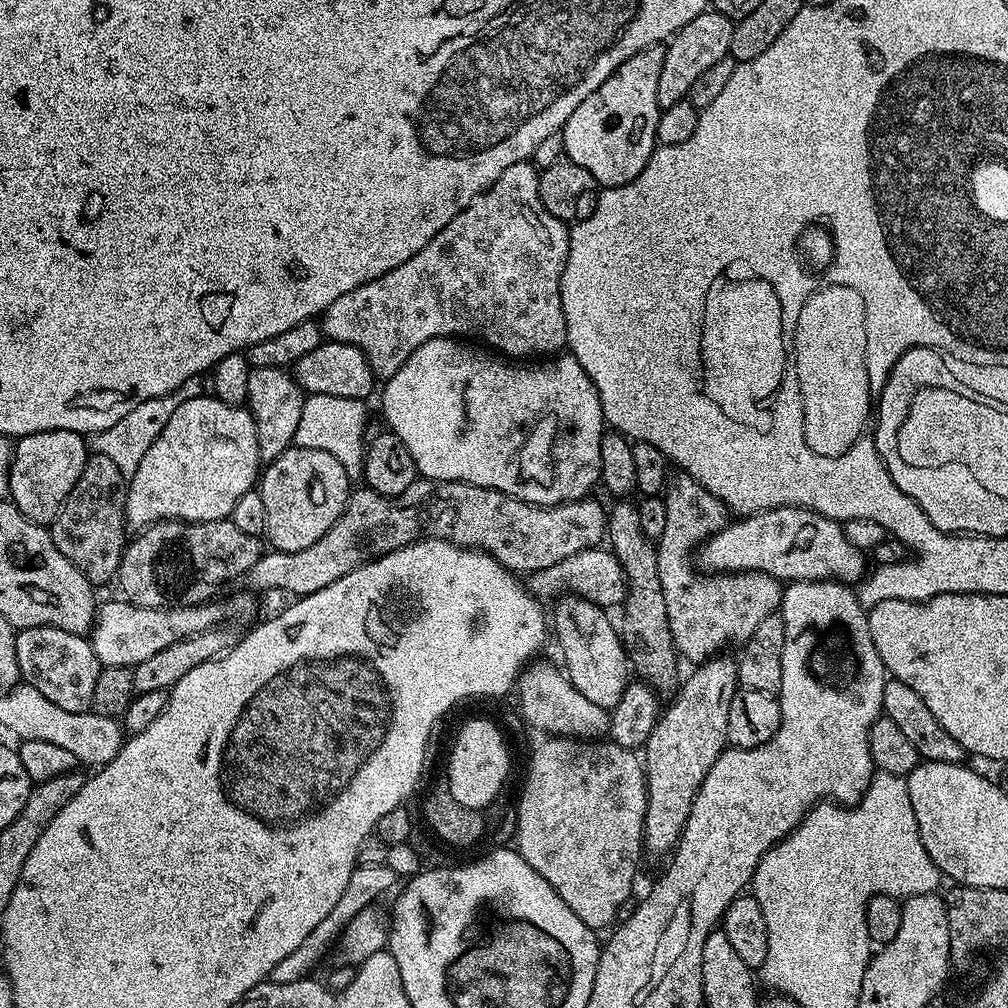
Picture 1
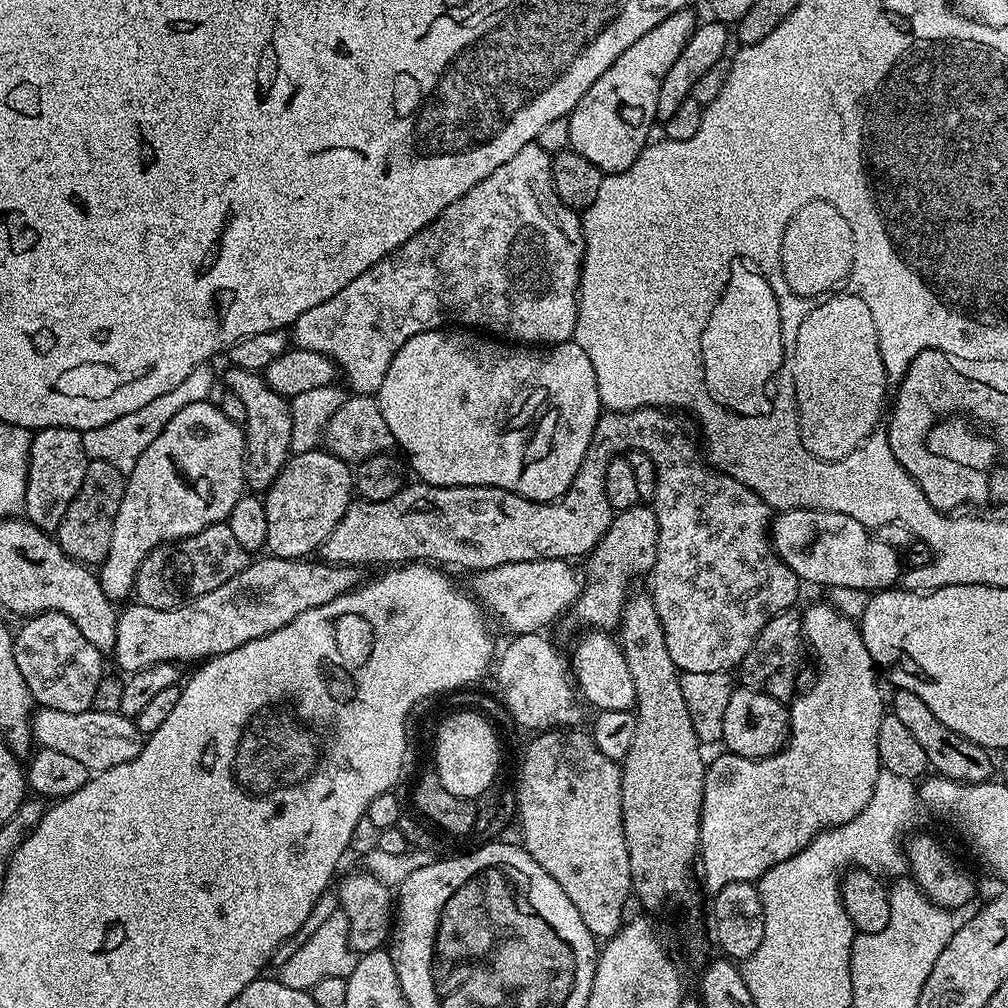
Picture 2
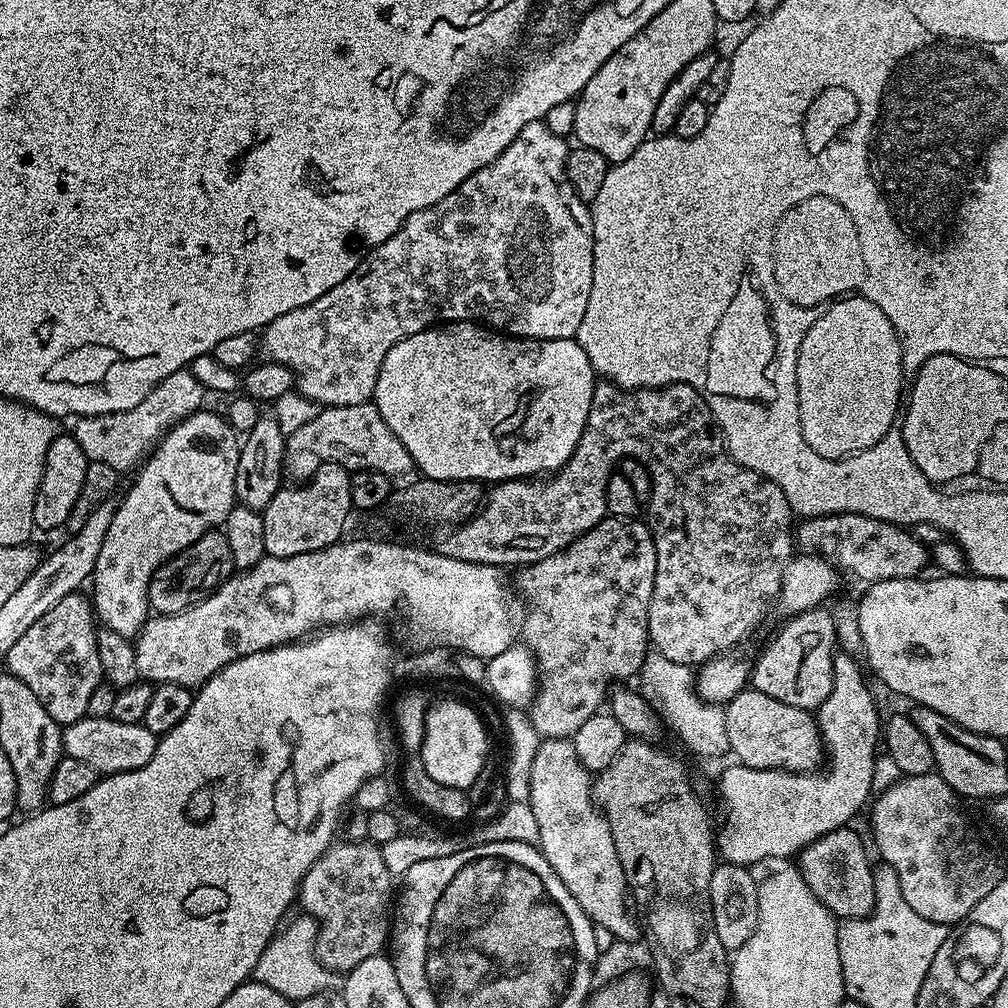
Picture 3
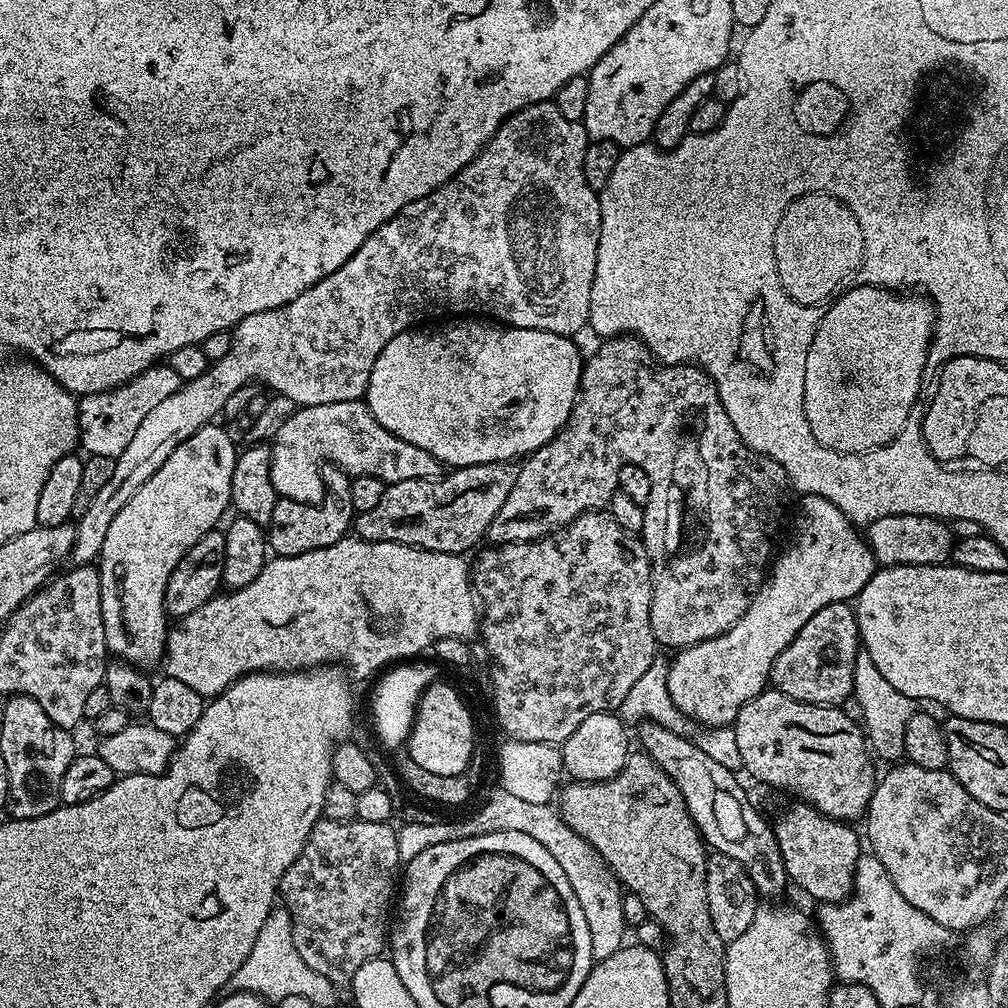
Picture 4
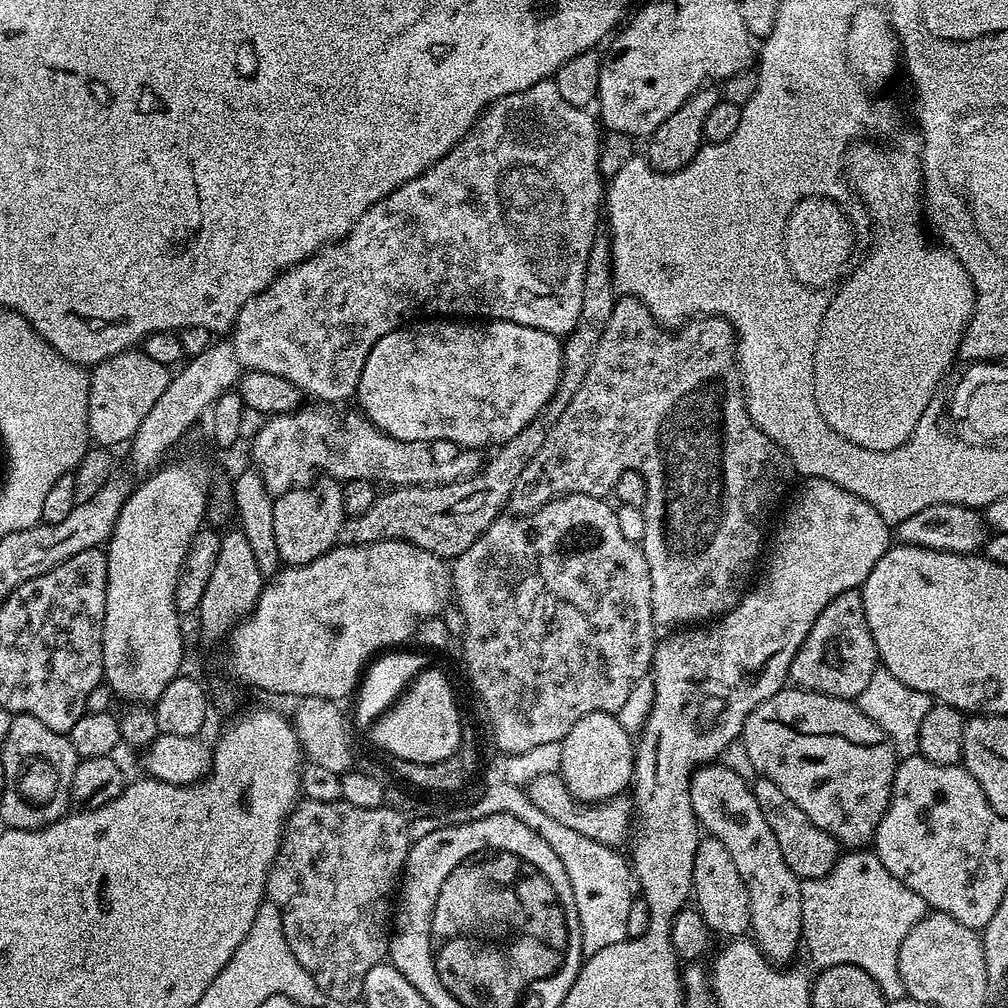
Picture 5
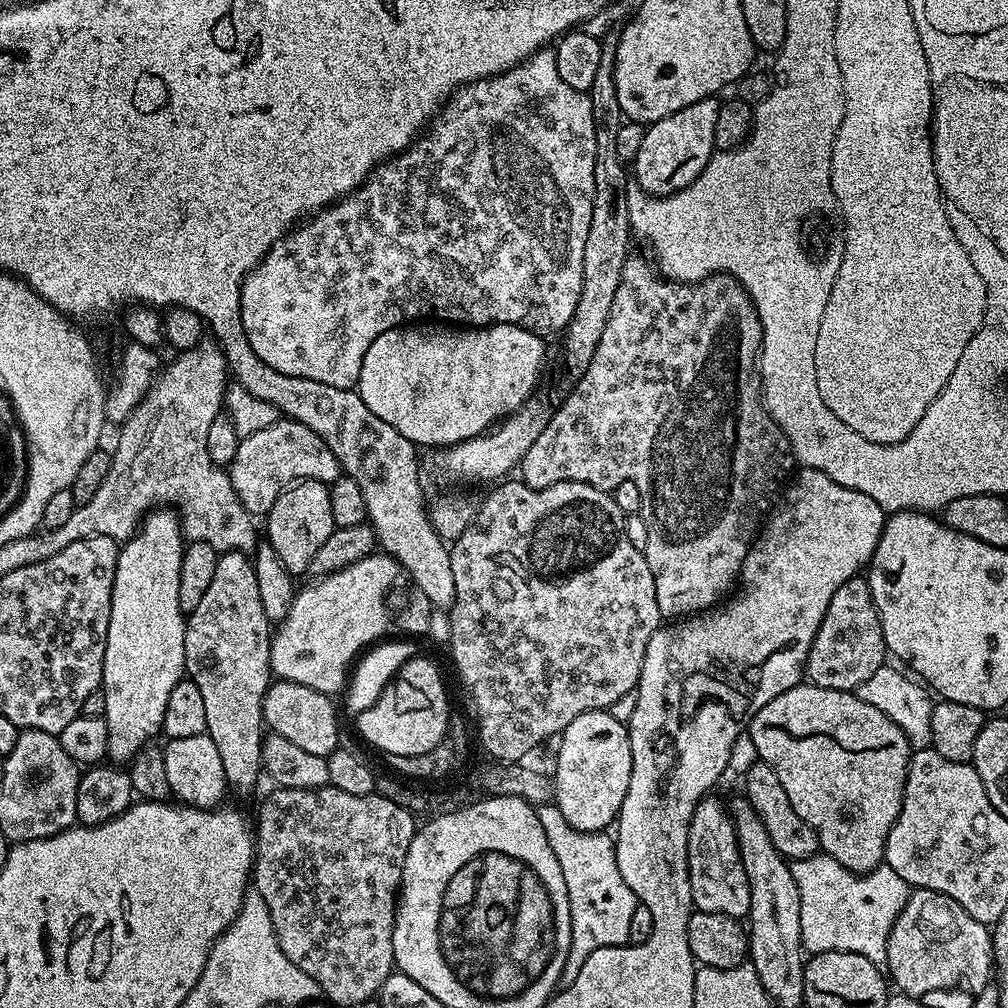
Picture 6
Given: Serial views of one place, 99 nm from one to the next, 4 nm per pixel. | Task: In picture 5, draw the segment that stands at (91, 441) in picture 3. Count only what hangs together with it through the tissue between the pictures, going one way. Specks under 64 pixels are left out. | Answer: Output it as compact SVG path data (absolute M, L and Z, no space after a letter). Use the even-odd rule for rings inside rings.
M135 348L111 356L100 364L95 365L89 373L88 398L87 398L87 426L89 437L99 447L115 448L118 444L129 443L133 434L142 424L142 419L150 412L154 403L162 396L166 386L169 385L171 371L162 366L160 362L150 358L143 350Z

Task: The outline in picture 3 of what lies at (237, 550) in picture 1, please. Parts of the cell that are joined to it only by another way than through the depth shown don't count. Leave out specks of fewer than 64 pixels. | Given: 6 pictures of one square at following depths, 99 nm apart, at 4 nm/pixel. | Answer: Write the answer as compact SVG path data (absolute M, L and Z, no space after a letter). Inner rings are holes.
M223 531L207 532L198 542L170 558L154 574L148 591L148 606L153 613L173 616L190 606L199 604L216 591L234 572L234 554L230 554L230 542Z

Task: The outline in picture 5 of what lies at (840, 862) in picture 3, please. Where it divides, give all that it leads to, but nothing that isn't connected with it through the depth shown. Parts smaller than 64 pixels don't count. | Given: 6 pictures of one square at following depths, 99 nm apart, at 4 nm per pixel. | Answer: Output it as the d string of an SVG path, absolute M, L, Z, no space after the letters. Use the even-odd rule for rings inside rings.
M760 778L751 785L751 789L754 802L758 802L778 847L782 849L786 866L790 866L790 870L794 870L801 881L825 876L838 859L838 845L833 836L826 834L826 830L818 830L818 826L814 826L814 822L810 822L810 818L806 818L806 814L802 814L802 810L798 810L798 806L790 802L790 798L786 798L786 794L782 794L782 790L778 790L774 782Z

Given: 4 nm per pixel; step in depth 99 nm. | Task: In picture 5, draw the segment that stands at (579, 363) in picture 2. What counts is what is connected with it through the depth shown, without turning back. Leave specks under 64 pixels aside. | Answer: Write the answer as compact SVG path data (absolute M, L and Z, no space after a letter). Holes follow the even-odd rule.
M420 318L374 342L374 350L370 350L366 366L362 366L356 396L363 415L371 420L375 428L395 440L449 440L452 444L460 444L456 446L461 449L485 450L504 444L514 438L518 430L534 422L536 415L550 402L560 381L561 370L561 337L546 330L509 320L483 324L457 322L452 318Z

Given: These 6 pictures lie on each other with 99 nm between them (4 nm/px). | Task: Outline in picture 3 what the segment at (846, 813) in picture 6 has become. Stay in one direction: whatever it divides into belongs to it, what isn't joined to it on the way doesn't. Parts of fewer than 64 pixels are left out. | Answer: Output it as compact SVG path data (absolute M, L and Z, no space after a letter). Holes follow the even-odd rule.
M749 686L729 700L724 708L726 735L730 737L730 752L739 763L748 768L783 768L786 772L814 772L822 764L822 741L817 717L798 706L786 706L770 694L762 694Z

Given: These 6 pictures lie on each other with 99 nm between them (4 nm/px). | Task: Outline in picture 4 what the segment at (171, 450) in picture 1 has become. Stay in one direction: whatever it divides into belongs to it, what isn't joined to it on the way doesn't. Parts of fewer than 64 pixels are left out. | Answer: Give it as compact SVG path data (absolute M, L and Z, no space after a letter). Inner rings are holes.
M213 422L205 428L199 428L156 473L118 510L114 522L110 522L110 530L106 530L106 542L102 542L98 567L102 582L102 626L106 630L106 646L113 657L126 664L134 664L141 670L152 670L164 659L164 648L168 645L170 617L164 611L164 595L166 582L170 582L170 574L174 574L174 566L182 562L182 558L202 538L202 534L213 531L220 519L225 519L224 511L229 511L232 503L230 482L234 474L234 466L238 455L238 447L228 437L224 428Z

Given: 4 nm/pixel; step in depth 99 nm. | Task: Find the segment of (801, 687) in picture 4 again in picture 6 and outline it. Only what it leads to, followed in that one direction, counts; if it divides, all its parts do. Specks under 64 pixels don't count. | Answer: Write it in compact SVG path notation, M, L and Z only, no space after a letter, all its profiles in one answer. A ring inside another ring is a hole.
M863 575L851 576L838 586L838 590L834 590L834 598L830 598L830 606L826 606L822 626L818 626L818 634L814 634L808 660L804 663L807 679L823 688L851 692L862 686L876 670L883 668L886 664L884 656L888 655L882 622L867 579Z

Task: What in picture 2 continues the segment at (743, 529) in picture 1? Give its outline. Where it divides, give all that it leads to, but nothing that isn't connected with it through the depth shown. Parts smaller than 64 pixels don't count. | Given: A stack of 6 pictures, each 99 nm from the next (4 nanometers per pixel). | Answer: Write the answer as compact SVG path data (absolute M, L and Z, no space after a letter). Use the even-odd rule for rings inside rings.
M786 508L773 519L772 548L801 581L821 584L824 590L853 587L875 594L901 579L901 553L887 540L877 540L869 525L838 514L813 508Z

